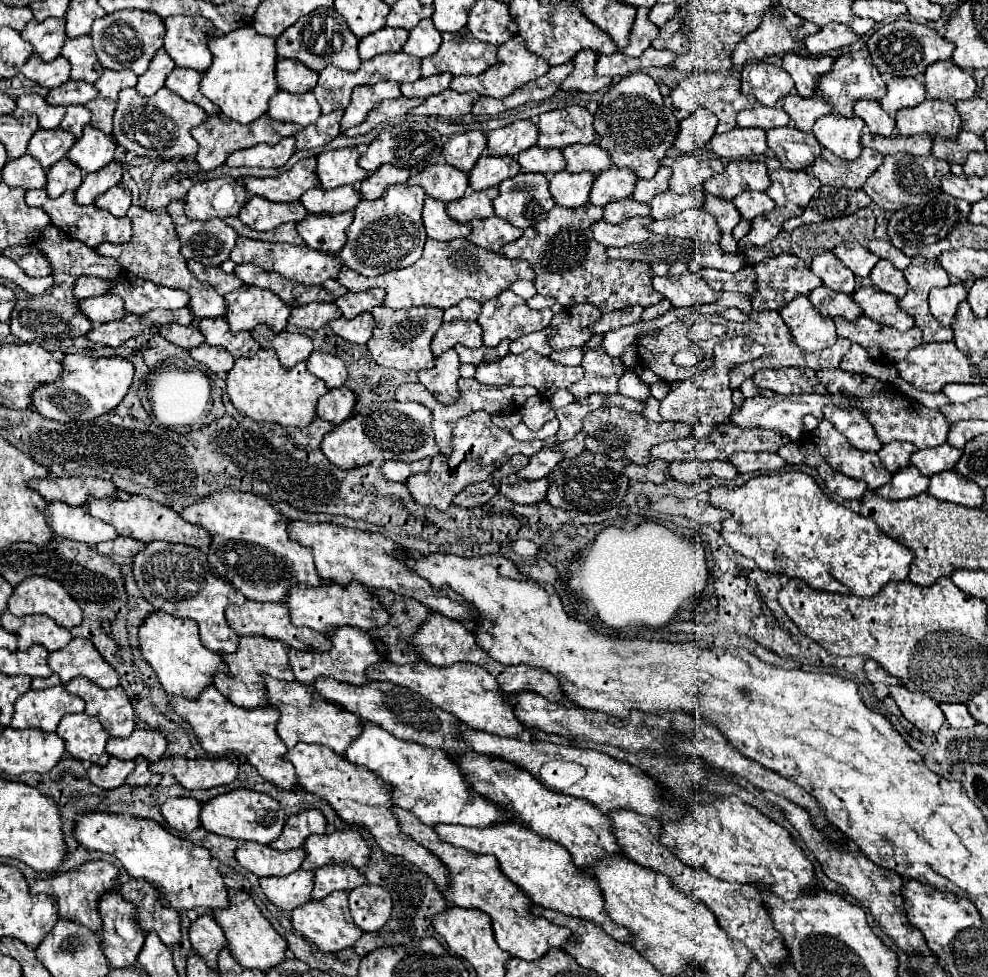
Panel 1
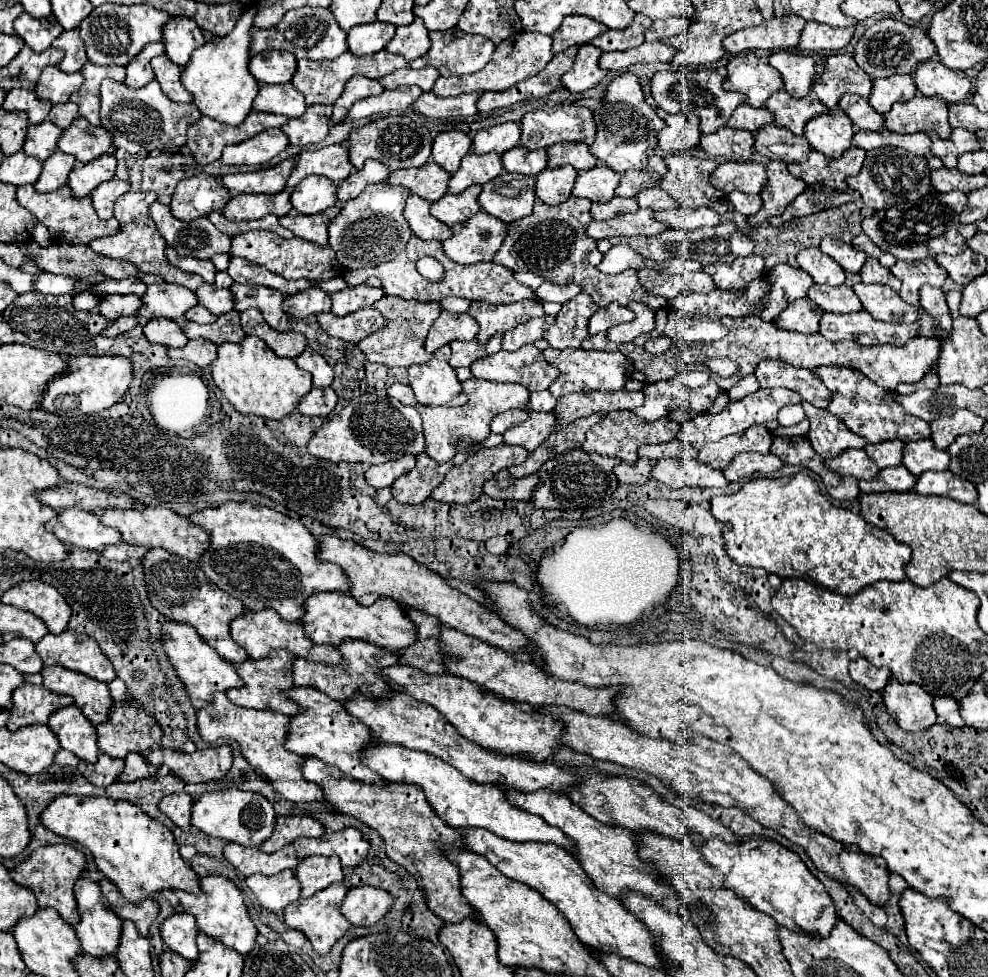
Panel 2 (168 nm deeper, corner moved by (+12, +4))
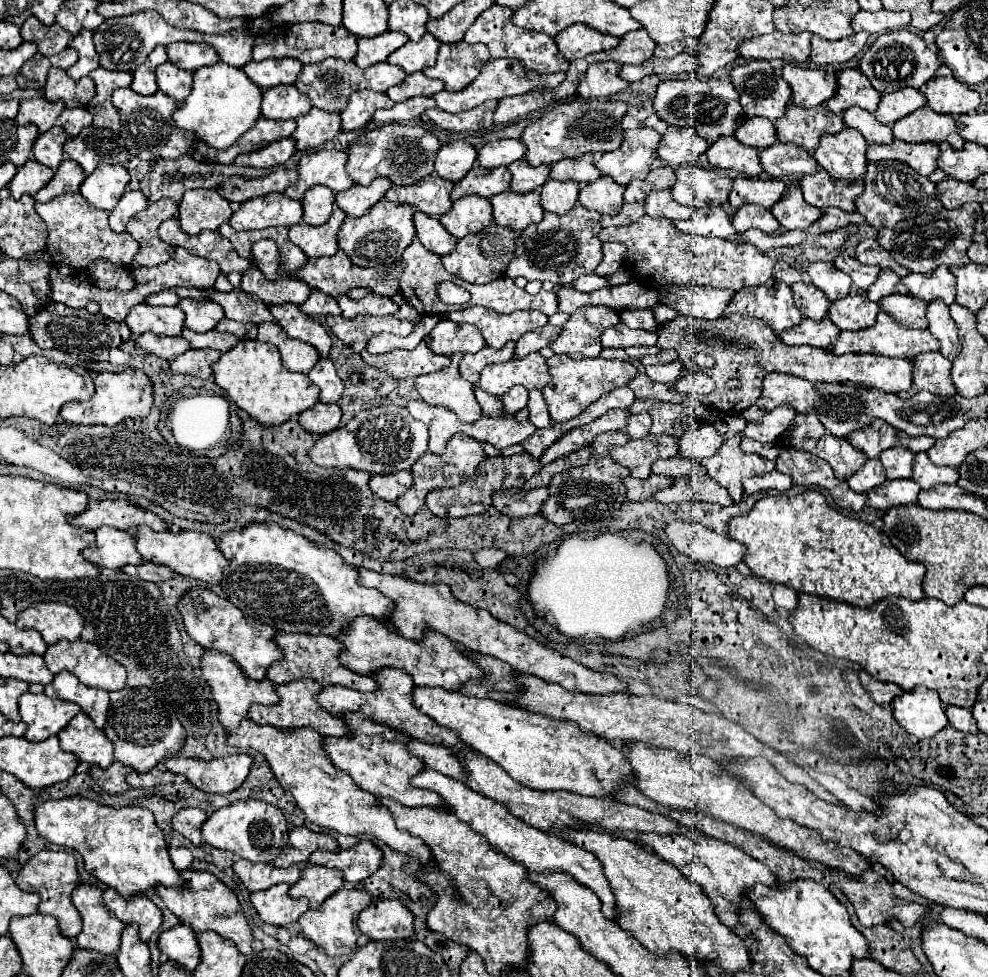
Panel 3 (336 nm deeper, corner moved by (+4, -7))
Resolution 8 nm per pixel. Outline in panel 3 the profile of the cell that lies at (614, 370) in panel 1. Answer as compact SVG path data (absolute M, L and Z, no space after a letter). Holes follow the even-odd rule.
M551 356L551 358L547 358L547 366L549 366L551 382L541 392L543 392L543 398L545 398L549 414L551 414L551 424L559 424L559 422L575 418L599 396L611 392L613 388L627 386L627 382L631 378L635 378L635 374L637 374L637 368L631 362L603 360L603 358L573 360L569 356Z

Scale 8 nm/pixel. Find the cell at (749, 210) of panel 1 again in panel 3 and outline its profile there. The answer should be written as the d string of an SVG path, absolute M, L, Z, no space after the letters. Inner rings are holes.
M745 204L743 208L739 208L731 224L739 236L751 228L761 230L765 234L773 234L779 230L779 222L773 218L771 210L763 206L755 206L755 204Z

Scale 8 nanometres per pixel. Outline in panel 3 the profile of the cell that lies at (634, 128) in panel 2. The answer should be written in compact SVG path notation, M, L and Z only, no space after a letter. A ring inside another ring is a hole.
M637 128L623 136L617 150L607 152L597 162L601 174L611 176L619 184L629 184L633 178L645 178L651 170L651 162L657 158L657 146L661 136L653 128Z

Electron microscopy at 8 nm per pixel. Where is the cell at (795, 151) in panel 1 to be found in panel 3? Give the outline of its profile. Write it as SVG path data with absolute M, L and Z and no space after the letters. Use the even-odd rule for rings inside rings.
M775 142L771 148L759 152L761 166L771 178L803 178L817 172L817 162L805 148L795 144L781 144Z

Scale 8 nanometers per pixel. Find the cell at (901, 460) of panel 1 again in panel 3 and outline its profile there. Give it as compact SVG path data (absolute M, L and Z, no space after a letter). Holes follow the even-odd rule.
M895 446L885 450L879 460L883 462L887 470L887 480L897 480L897 478L911 478L911 468L915 454L903 446Z

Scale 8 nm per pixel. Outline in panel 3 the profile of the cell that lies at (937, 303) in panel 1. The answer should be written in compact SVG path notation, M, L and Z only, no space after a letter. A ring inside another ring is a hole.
M933 300L927 306L927 320L929 320L929 332L939 340L939 352L947 360L955 360L955 354L961 348L961 342L957 338L957 326L953 318L949 316L949 306L943 304L943 300Z

